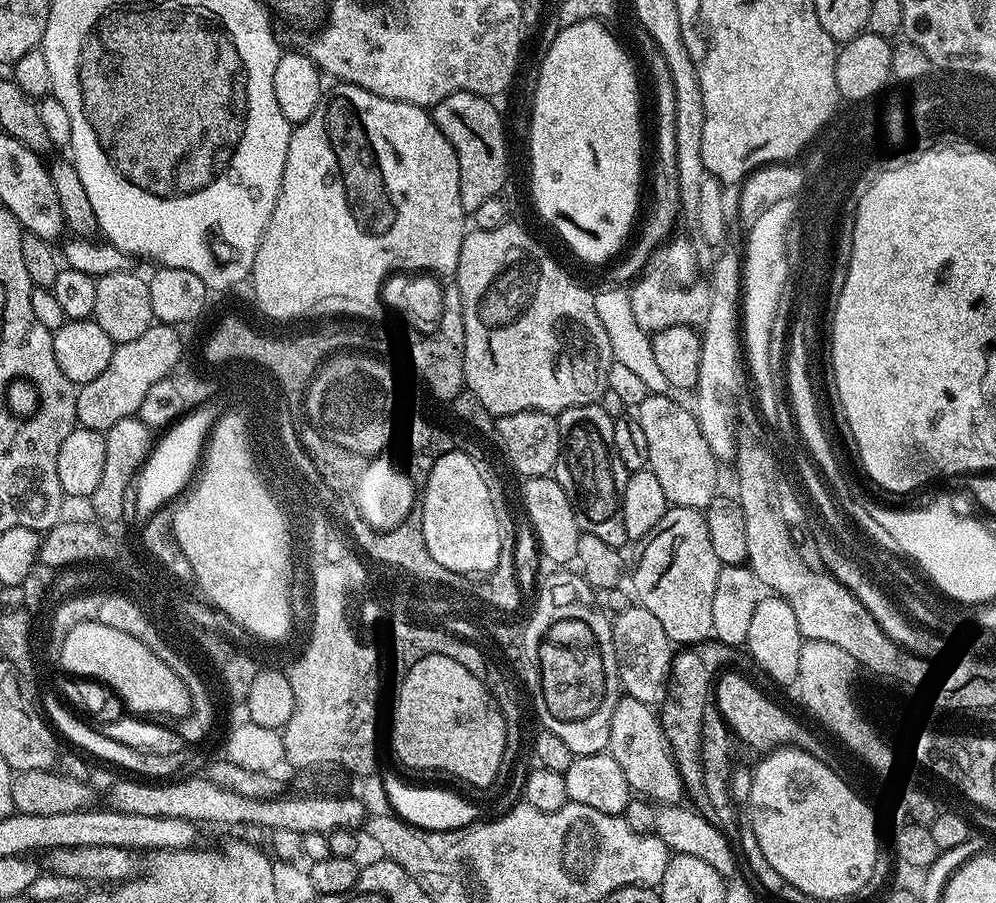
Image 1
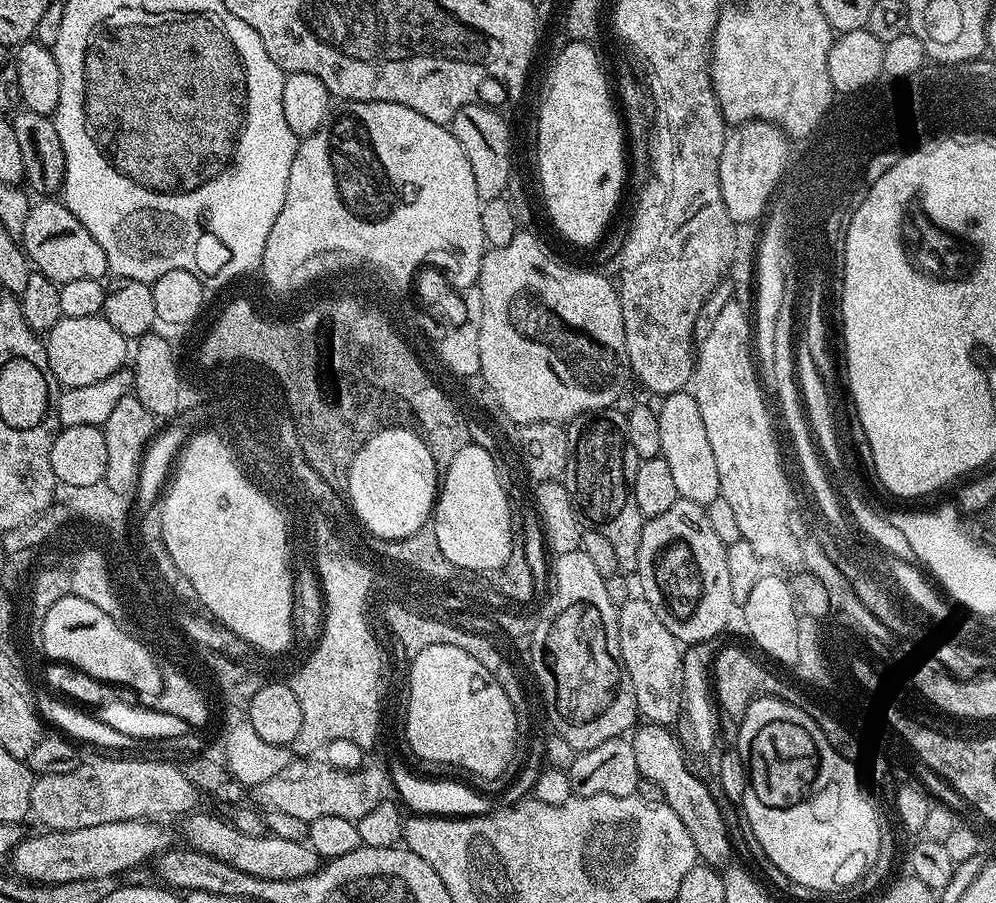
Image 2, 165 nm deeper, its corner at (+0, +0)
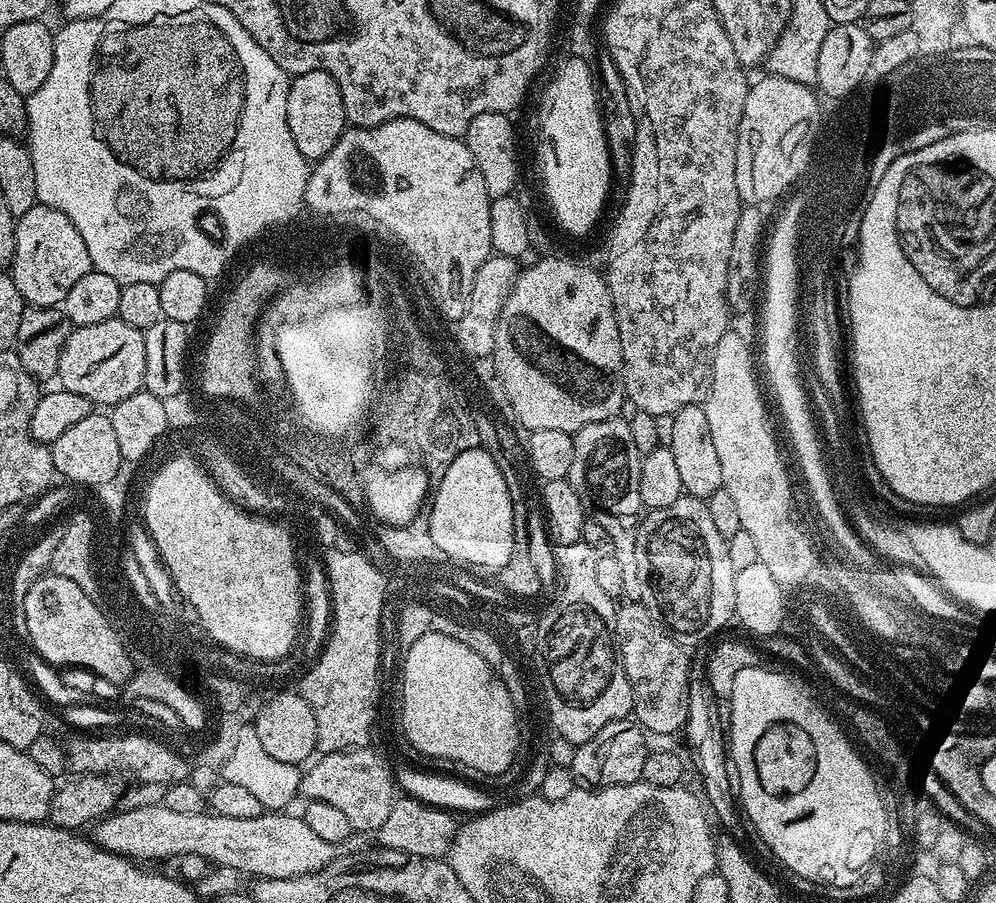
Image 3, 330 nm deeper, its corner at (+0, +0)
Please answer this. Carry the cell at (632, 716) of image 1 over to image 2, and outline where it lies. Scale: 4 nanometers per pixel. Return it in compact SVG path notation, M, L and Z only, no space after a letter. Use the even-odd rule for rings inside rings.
M644 722L631 733L630 739L641 777L657 783L662 789L664 803L670 806L670 810L674 810L674 814L678 814L682 826L686 826L686 830L690 833L697 857L705 864L727 865L731 861L728 859L731 857L733 859L734 851L726 825L719 814L715 796L710 794L708 785L703 784L688 769L688 763L684 760L685 751L680 747L680 741L676 739L675 731L662 724Z

